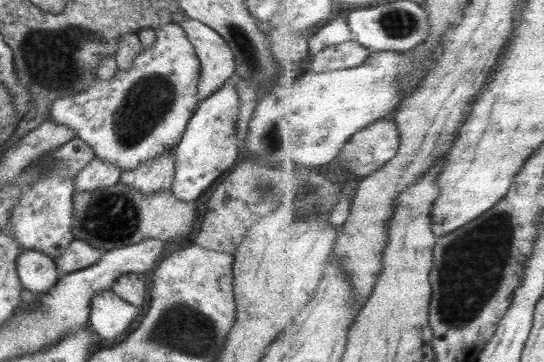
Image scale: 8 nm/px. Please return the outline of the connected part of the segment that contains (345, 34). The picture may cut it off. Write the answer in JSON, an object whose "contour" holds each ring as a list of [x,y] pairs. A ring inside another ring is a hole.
{"contour":[[[346,19],[329,20],[310,32],[310,53],[313,53],[311,57],[333,45],[354,40],[355,36]]]}

